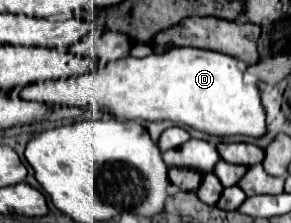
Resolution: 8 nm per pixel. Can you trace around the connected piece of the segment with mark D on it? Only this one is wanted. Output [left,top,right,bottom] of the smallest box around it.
[16,48,266,138]

